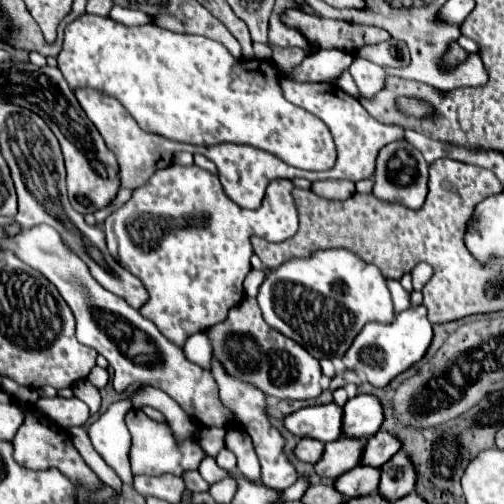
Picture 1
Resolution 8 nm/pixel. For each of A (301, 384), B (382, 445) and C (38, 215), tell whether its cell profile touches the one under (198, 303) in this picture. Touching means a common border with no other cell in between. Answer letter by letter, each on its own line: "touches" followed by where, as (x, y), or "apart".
A: touches (227, 314)
B: apart
C: touches (124, 268)

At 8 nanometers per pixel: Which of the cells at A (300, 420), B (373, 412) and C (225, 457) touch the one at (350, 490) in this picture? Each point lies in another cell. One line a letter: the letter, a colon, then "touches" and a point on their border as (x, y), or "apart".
A: apart
B: apart
C: apart

